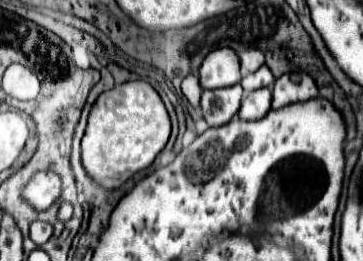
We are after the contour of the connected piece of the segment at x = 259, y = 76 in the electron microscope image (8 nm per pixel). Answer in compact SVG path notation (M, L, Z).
M264 64L264 66L260 66L256 72L244 76L240 84L242 84L244 92L252 92L252 90L258 90L258 88L264 88L264 86L272 88L272 84L274 84L274 76L272 76L270 68Z

